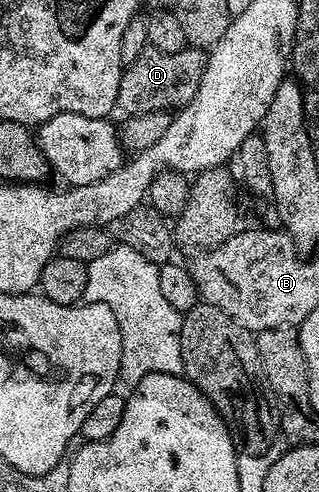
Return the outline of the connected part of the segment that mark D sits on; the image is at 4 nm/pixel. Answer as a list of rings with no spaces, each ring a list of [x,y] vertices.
[[[148,45],[139,58],[121,72],[117,106],[125,109],[129,116],[154,114],[160,110],[176,112],[186,106],[199,88],[199,80],[205,71],[206,51],[187,48],[183,52],[159,52]]]

